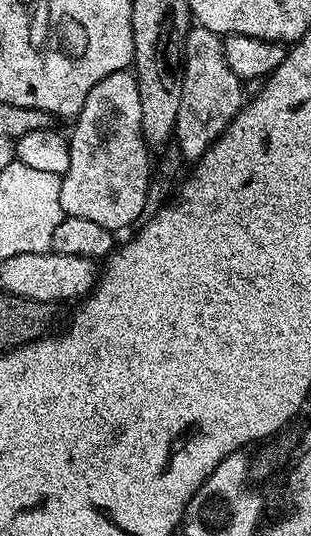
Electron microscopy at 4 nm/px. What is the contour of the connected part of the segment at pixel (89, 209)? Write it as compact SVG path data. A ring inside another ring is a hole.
M120 70L111 76L103 76L103 80L99 80L99 84L95 84L95 88L91 88L91 92L87 92L87 100L83 100L83 108L77 113L72 126L73 134L68 135L71 164L67 168L67 172L61 175L61 209L68 216L83 216L83 220L91 220L94 224L103 224L103 228L120 232L124 226L131 225L133 221L136 223L146 213L145 201L147 200L147 192L151 181L151 169L149 170L151 147L145 142L144 134L141 131L139 88L134 75L129 70Z

